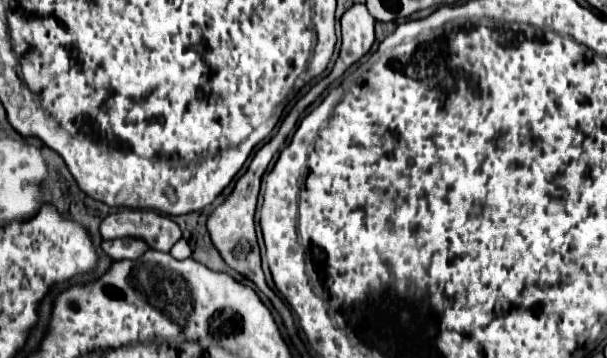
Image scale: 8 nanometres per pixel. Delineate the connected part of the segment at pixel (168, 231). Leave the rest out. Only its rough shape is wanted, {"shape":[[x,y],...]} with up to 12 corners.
{"shape":[[122,210],[100,224],[102,238],[138,236],[150,248],[188,258],[168,216]]}

